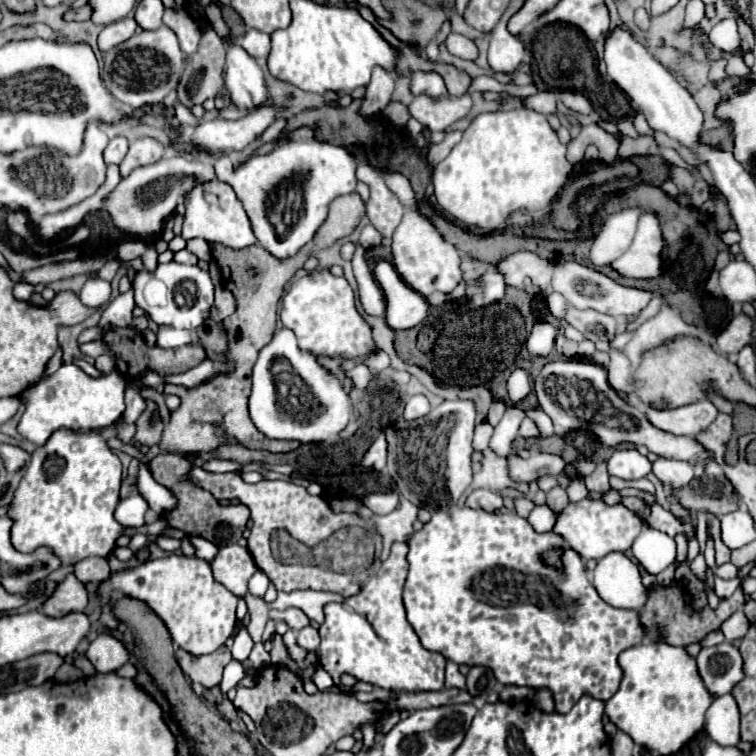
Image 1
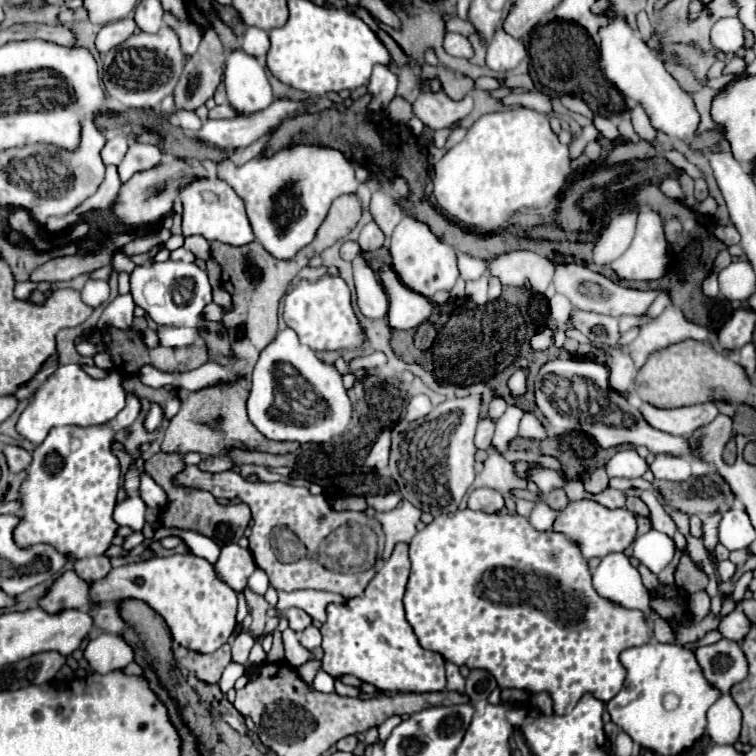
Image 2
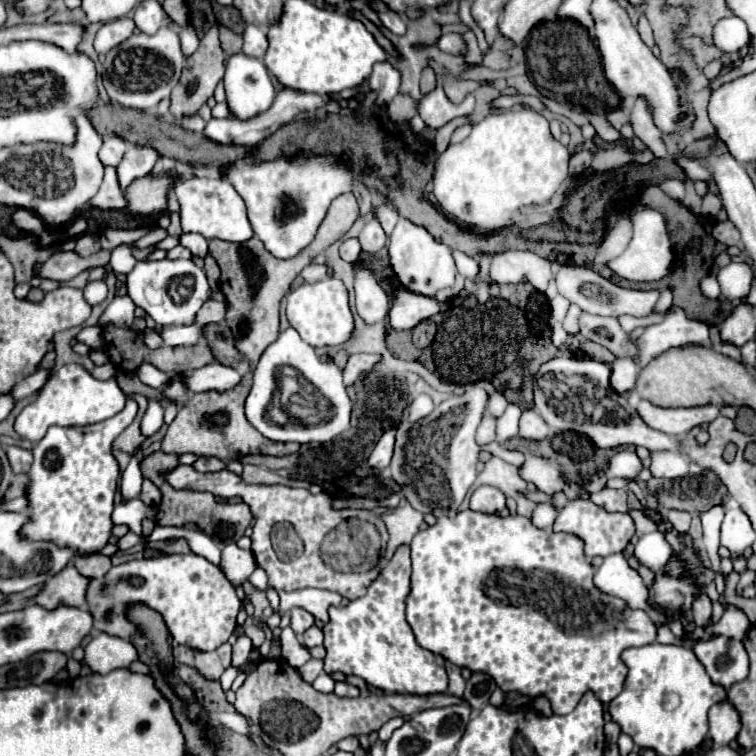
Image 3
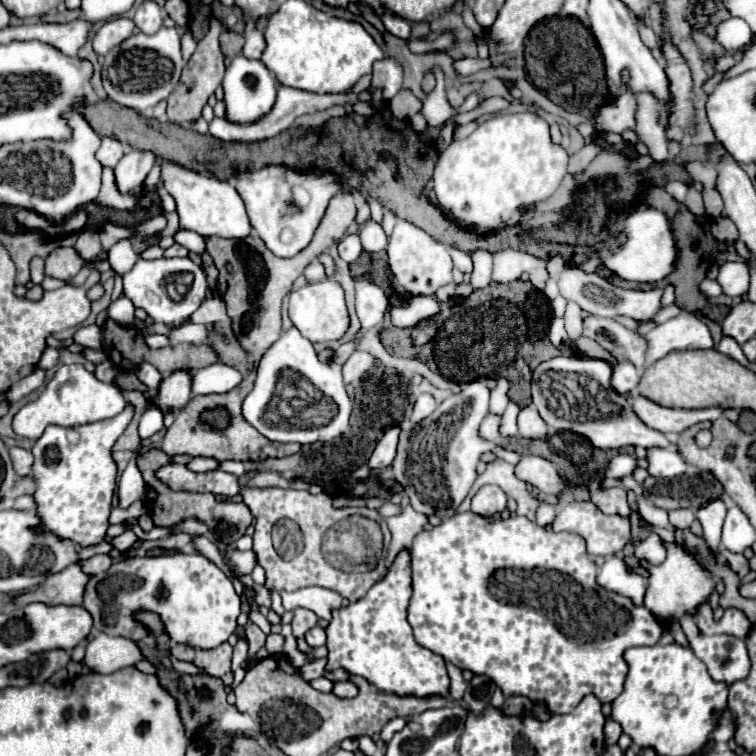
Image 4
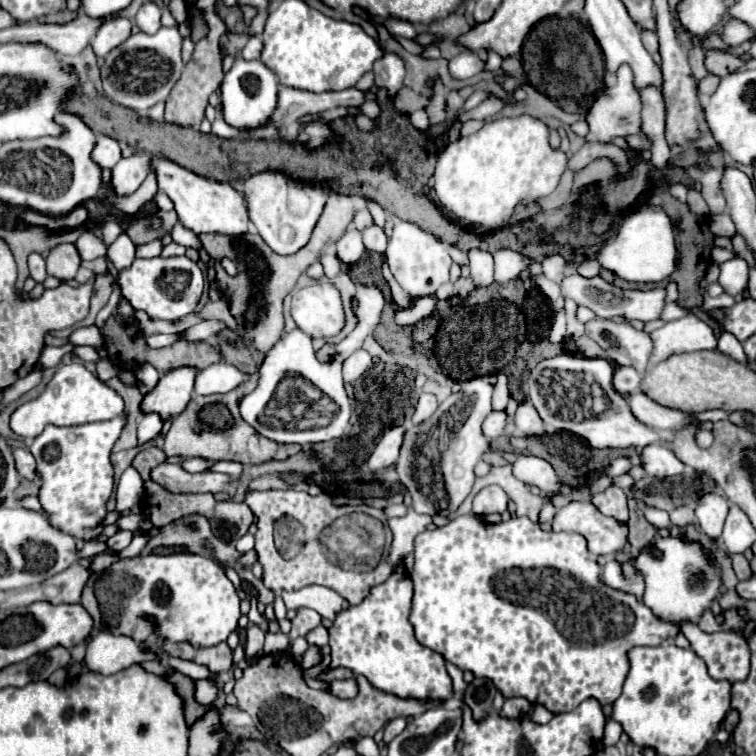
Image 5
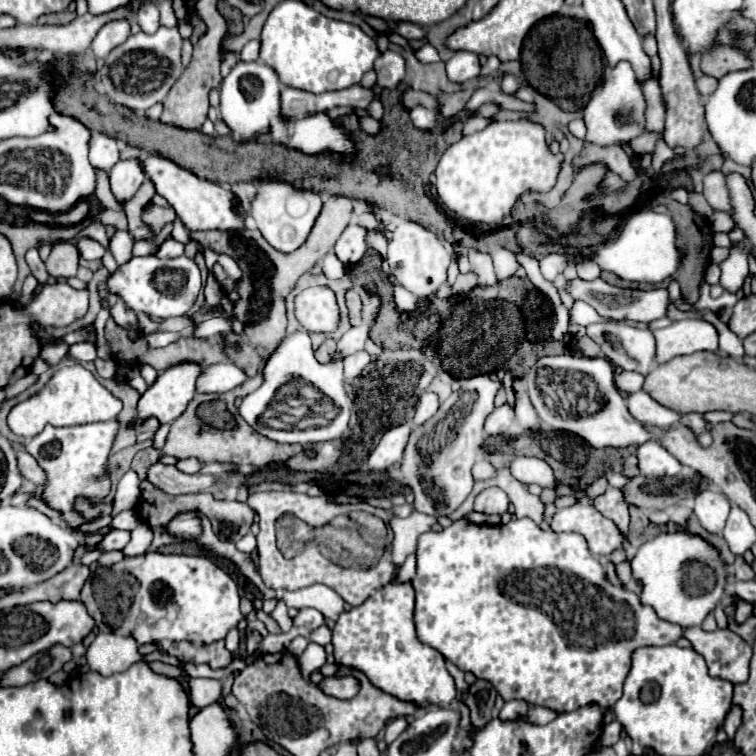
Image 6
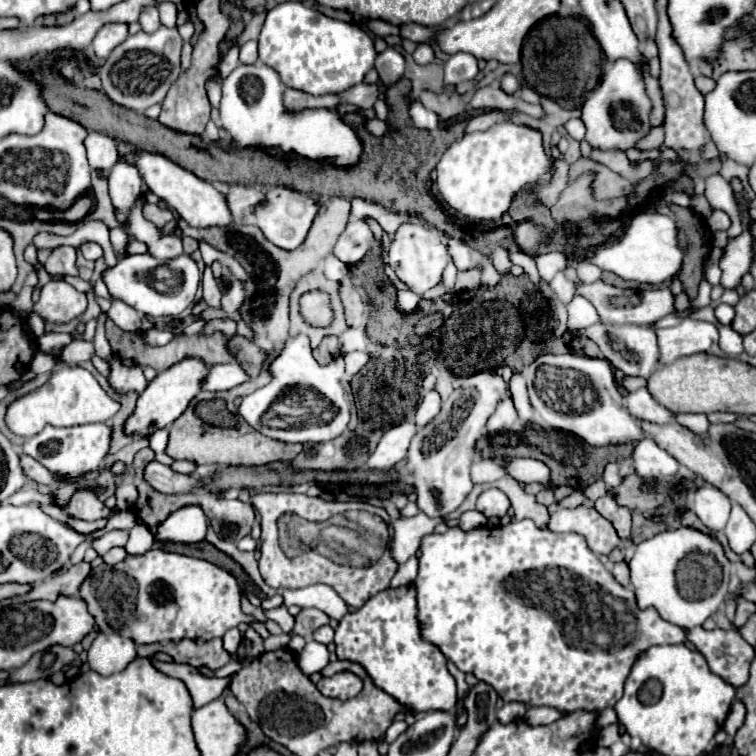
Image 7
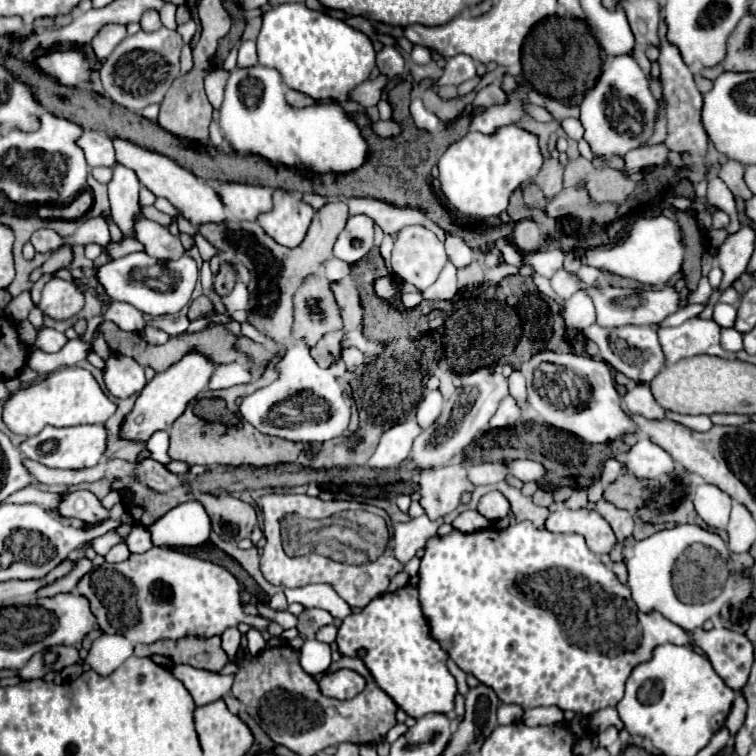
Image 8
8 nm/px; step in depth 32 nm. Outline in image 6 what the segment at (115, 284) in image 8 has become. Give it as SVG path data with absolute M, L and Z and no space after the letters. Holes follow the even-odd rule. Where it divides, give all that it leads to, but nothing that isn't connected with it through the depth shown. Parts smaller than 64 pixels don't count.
M134 256L128 264L120 266L108 280L110 292L118 294L134 312L146 312L152 320L184 316L196 302L202 290L202 274L196 262L188 256L160 260L156 256Z

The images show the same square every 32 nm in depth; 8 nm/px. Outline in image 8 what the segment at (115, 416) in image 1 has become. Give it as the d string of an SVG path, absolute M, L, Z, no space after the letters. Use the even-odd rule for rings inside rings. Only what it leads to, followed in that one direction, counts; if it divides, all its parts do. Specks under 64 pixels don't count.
M64 366L54 370L42 384L26 390L20 388L18 378L8 380L8 388L14 396L4 406L4 422L14 434L20 436L34 436L46 424L60 428L78 424L102 424L116 412L116 404L102 392L94 376L78 366Z

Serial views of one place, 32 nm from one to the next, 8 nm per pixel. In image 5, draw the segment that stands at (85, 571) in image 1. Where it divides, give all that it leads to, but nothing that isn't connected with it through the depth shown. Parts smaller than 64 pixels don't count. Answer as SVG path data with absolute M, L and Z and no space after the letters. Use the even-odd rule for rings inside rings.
M98 554L94 560L92 560L92 570L94 572L104 572L106 568L110 568L110 564L114 564L118 560L118 556L112 556L112 554Z

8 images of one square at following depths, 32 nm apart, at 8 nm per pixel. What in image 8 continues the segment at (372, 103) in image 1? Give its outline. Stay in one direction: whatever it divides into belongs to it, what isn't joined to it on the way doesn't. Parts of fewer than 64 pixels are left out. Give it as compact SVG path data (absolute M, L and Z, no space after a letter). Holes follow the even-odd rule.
M384 46L384 50L376 54L376 66L388 78L396 78L404 72L404 58L394 46Z

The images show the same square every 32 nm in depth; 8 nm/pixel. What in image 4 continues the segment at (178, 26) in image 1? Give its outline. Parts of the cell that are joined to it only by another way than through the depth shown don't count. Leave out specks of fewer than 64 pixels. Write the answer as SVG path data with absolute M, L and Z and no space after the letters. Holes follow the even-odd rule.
M182 32L182 56L184 60L188 60L192 56L192 52L196 50L196 40L192 36L192 32Z

